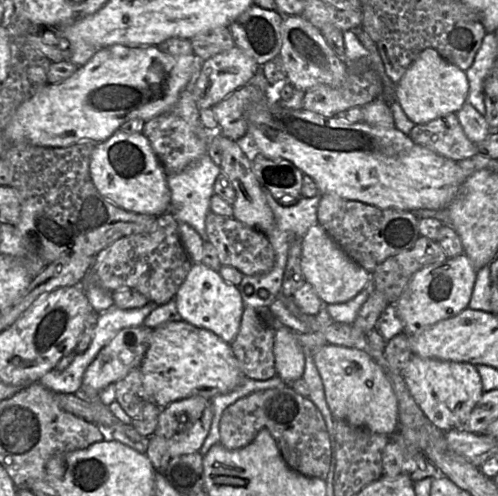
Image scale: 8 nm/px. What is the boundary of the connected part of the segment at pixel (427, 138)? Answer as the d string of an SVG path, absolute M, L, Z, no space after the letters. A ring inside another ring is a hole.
M449 113L425 124L415 125L408 135L413 142L455 161L479 153L466 136L457 116Z

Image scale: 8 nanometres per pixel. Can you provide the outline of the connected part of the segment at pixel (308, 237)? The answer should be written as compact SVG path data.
M319 224L311 226L302 239L301 269L323 304L349 301L363 290L371 274L352 260Z

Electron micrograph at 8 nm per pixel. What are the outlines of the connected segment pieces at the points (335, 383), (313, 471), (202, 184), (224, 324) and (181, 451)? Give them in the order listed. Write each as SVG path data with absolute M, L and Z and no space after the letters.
M325 344L313 352L322 379L327 404L334 419L364 427L379 434L392 435L398 423L398 403L384 369L364 351Z
M290 386L257 391L240 398L222 414L220 444L228 450L244 448L262 429L270 432L292 470L326 480L331 457L330 439L320 411L308 398L296 393Z
M205 153L182 172L168 176L168 187L171 193L170 210L178 223L190 225L202 238L203 242L208 242L205 221L210 211L211 197L214 195L214 183L221 172L208 153Z
M203 263L193 264L174 300L182 321L213 332L231 344L236 338L243 314L243 302L237 286L227 283L220 274Z
M193 396L172 402L161 410L154 434L162 437L172 457L200 451L213 418L212 402Z

